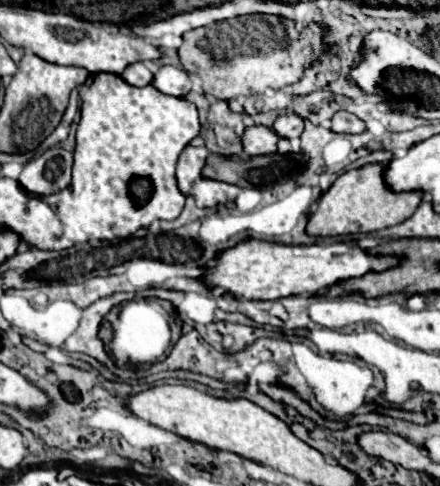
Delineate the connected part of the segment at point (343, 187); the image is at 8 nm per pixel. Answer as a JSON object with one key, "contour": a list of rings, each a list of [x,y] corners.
{"contour":[[[368,163],[360,169],[342,173],[320,197],[316,211],[310,215],[306,231],[314,237],[334,237],[346,233],[372,233],[406,221],[422,203],[422,191],[392,191],[384,179],[386,169],[388,163]]]}

